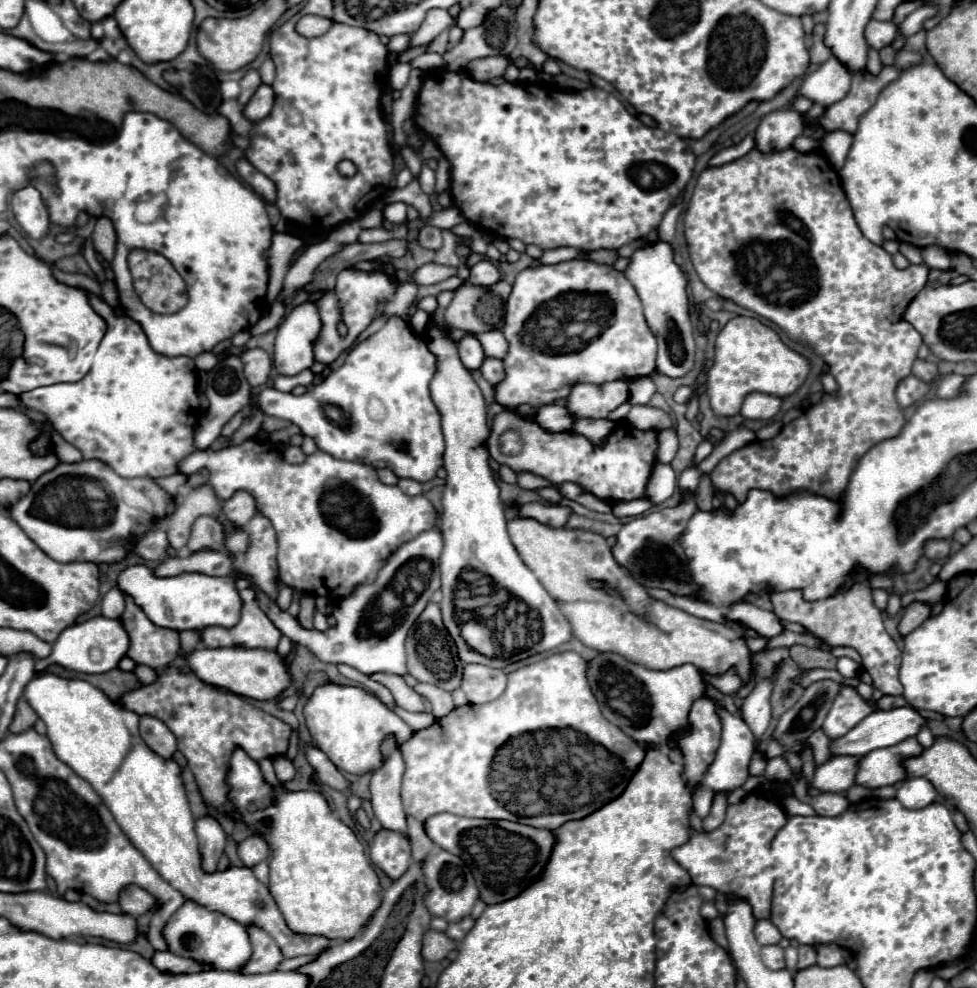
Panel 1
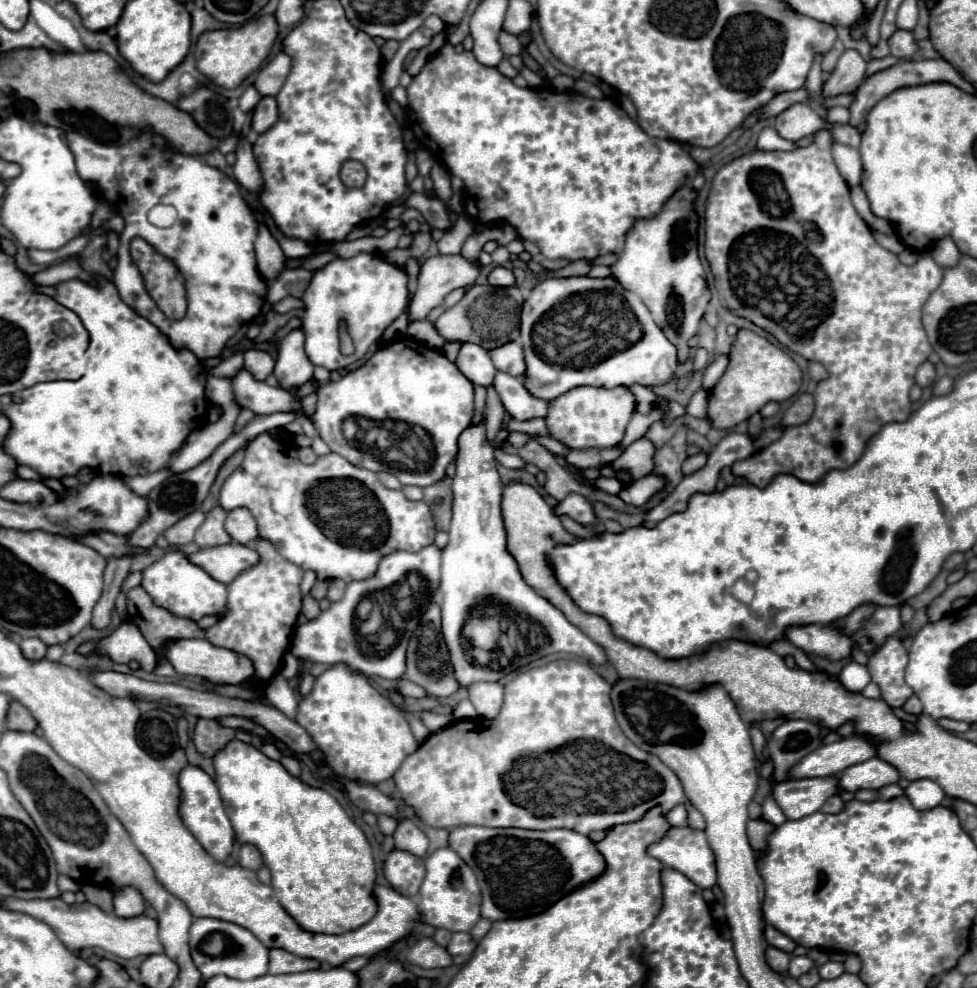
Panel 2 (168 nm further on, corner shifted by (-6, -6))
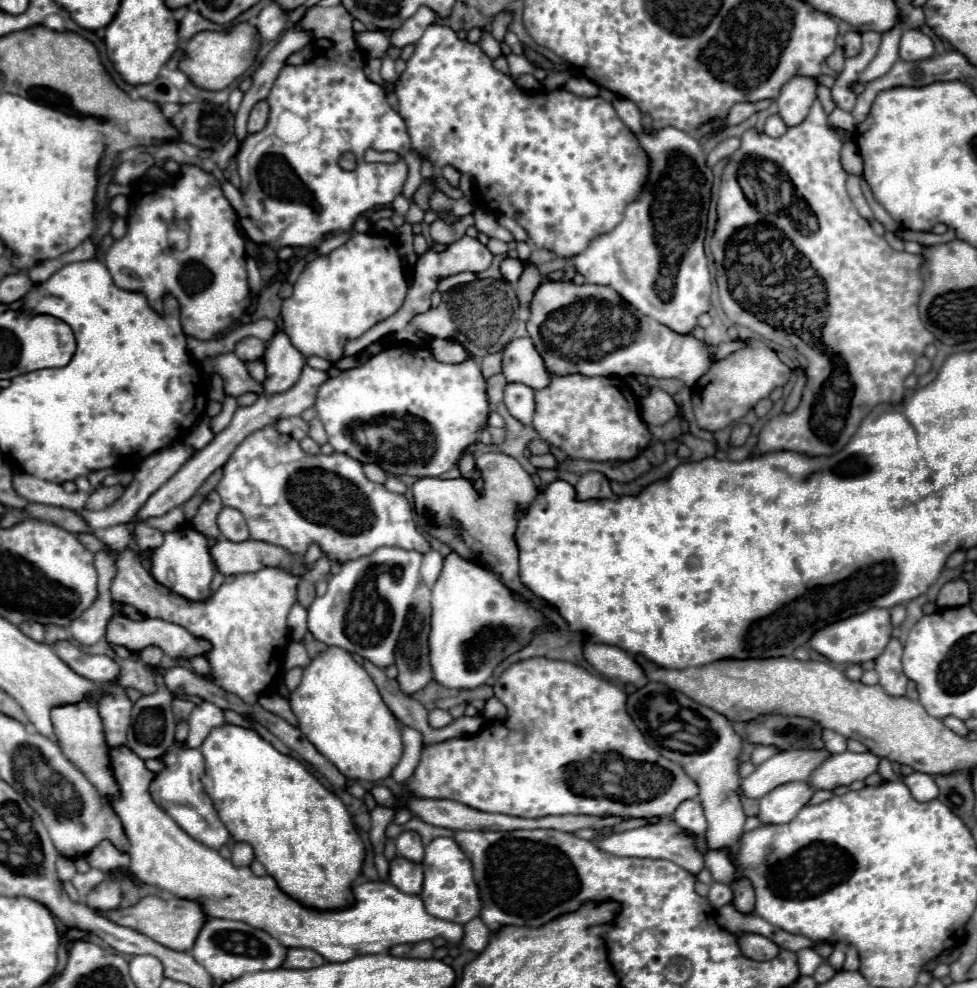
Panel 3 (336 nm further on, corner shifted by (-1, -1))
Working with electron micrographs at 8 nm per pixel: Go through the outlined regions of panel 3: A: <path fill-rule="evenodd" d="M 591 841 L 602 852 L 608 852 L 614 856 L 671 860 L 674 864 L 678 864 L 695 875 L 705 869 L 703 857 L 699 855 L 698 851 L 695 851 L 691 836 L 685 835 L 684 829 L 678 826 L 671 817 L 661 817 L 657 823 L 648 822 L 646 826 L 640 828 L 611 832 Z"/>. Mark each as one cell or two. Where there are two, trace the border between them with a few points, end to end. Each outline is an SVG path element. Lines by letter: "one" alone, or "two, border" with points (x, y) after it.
A: one

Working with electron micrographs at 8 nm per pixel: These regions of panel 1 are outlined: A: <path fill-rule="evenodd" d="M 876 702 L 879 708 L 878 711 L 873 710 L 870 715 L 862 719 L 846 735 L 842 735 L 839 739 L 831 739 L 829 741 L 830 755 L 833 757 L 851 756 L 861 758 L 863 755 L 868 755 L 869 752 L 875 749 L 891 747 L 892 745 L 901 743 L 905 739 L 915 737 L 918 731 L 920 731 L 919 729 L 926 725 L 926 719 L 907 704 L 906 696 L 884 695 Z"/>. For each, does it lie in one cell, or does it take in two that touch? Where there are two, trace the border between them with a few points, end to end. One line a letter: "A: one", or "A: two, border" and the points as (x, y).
A: two, border (907, 704), (892, 709), (879, 709)

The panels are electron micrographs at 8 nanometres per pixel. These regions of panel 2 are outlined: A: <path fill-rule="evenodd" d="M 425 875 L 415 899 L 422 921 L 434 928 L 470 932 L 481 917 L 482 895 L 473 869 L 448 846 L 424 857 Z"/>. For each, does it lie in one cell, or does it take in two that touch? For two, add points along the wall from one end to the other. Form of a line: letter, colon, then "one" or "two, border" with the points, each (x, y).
A: one

